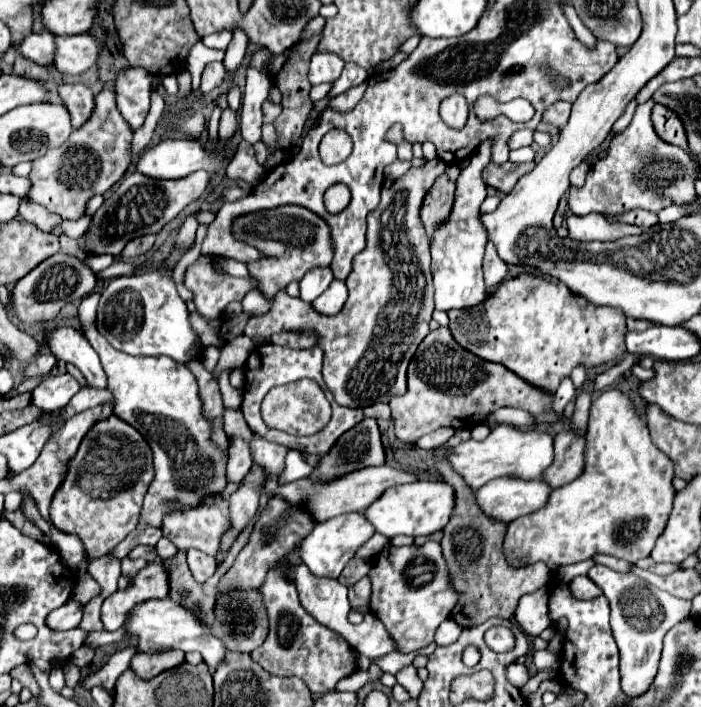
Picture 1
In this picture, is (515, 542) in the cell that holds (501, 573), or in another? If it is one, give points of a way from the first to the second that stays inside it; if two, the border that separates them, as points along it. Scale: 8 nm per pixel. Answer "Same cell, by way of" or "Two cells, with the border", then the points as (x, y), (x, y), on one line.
Two cells, with the border (507, 524), (503, 552), (508, 565), (517, 569), (533, 565), (537, 562), (544, 562), (548, 567)

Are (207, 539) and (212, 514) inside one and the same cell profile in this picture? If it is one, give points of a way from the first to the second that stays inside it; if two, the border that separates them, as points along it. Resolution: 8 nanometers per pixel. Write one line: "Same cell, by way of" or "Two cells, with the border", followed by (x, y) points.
Same cell, by way of (216, 526)

